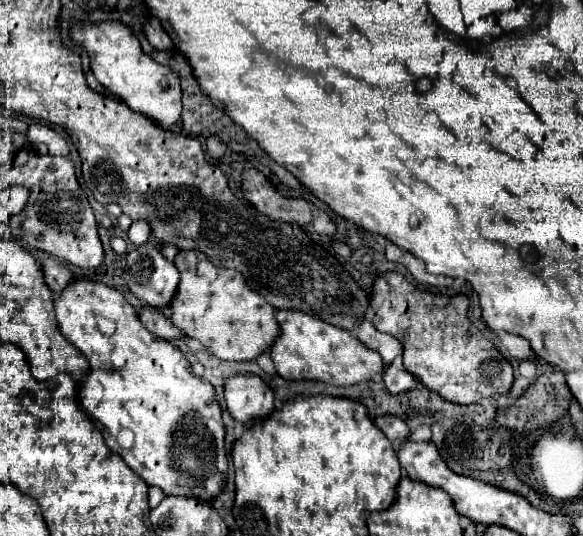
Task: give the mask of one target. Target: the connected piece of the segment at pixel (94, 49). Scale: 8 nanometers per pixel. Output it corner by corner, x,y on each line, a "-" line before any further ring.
102,22
72,30
72,40
90,52
92,74
96,80
118,96
132,112
140,112
160,128
170,128
180,122
180,78
168,66
160,66
142,52
138,38
122,22

